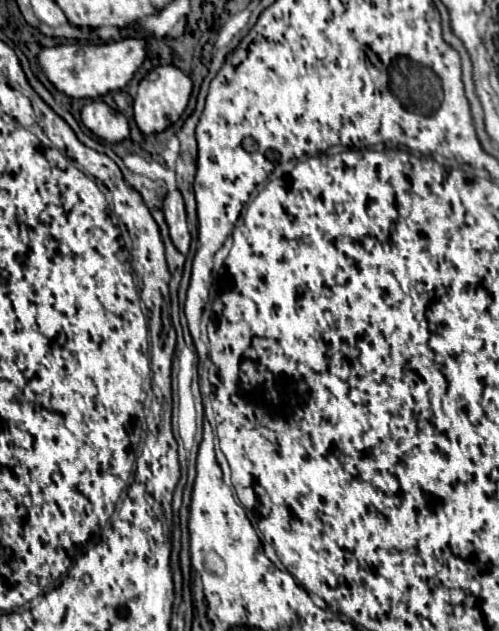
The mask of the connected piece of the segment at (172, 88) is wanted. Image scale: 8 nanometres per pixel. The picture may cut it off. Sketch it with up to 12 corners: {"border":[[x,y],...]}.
{"border":[[177,66],[141,80],[133,114],[143,134],[163,132],[187,108],[193,80]]}

